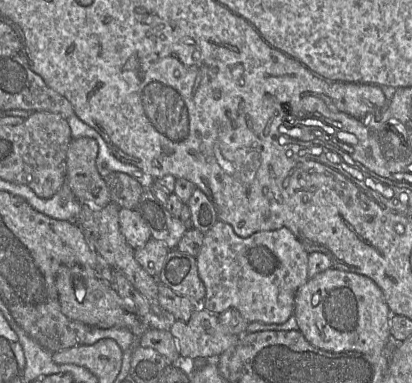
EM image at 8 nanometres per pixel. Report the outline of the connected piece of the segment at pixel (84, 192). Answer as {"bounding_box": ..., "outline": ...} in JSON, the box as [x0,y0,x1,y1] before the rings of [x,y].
{"bounding_box":[66,139,111,207],"outline":[[[71,139],[67,150],[66,183],[81,203],[104,207],[111,202],[111,196],[97,171],[97,155],[98,144],[94,139]]]}

